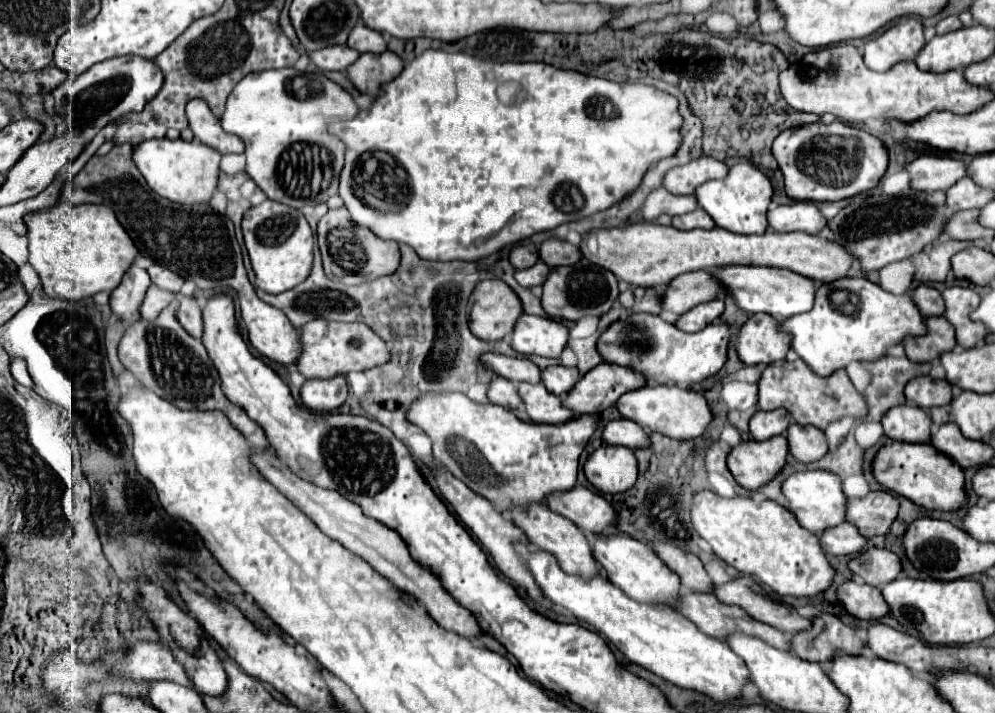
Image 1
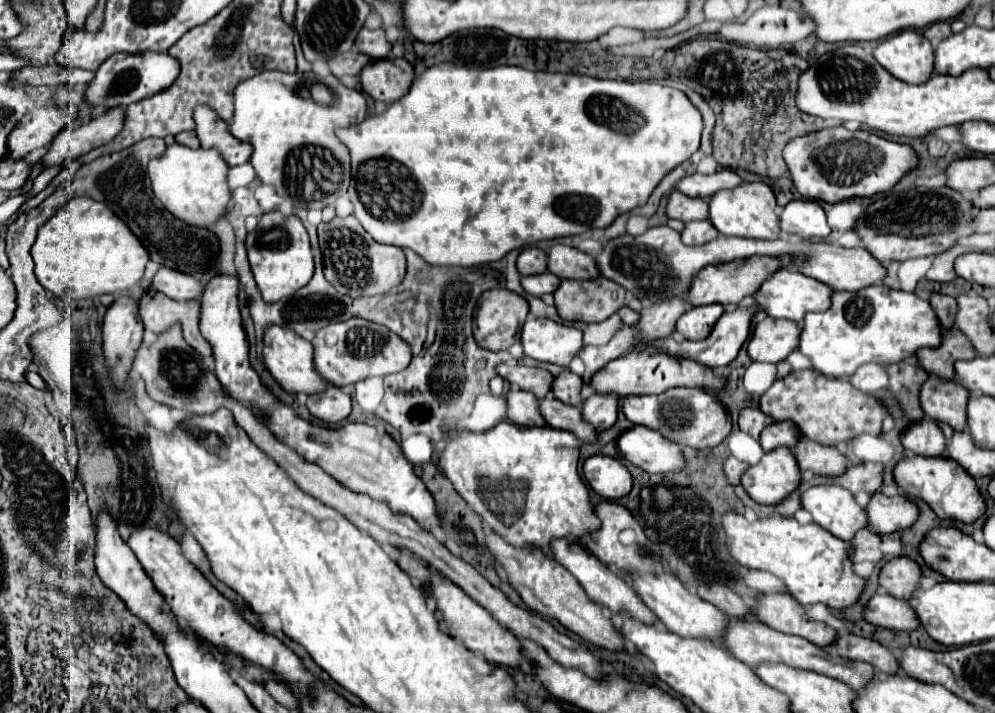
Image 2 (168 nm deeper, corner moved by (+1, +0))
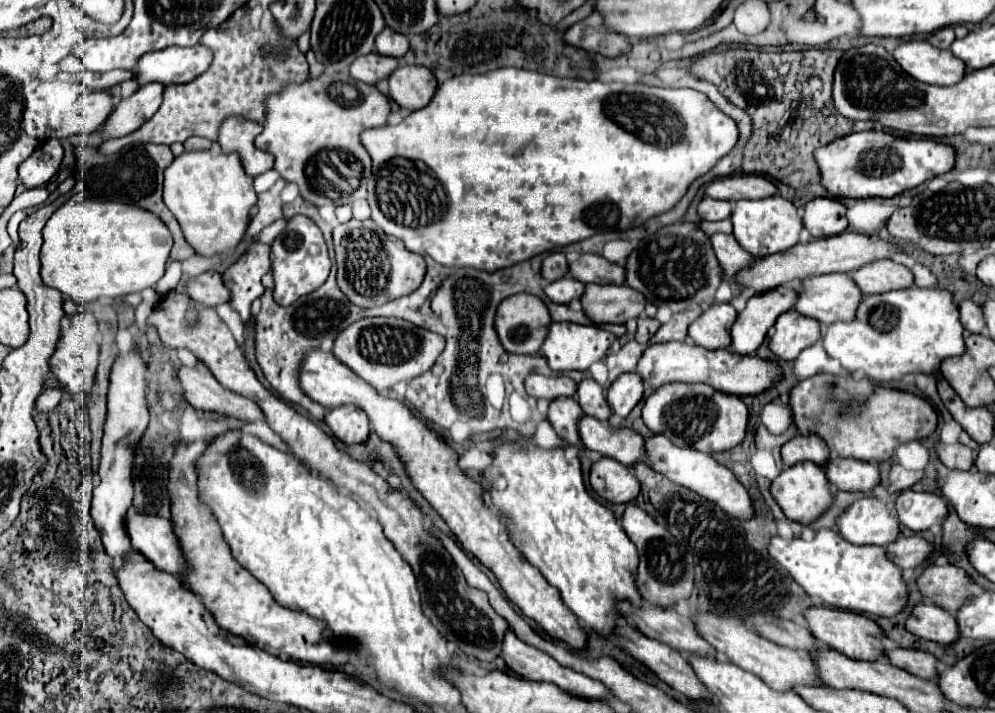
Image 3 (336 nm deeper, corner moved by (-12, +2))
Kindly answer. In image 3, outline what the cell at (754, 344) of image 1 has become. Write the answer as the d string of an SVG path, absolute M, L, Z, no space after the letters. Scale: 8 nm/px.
M784 312L776 320L776 332L770 340L770 350L782 360L796 360L798 354L822 338L818 320L802 316L800 312Z

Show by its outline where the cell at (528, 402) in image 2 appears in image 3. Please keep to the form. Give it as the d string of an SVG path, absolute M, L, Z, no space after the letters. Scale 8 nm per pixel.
M558 398L550 404L548 420L554 426L556 434L566 440L572 446L582 446L580 434L578 434L578 422L582 420L584 412L576 398Z

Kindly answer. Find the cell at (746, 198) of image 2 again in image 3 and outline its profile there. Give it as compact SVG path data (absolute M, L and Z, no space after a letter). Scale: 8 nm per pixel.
M770 196L764 200L740 200L736 202L730 220L734 224L734 238L754 258L764 258L792 248L794 244L798 244L800 232L804 228L796 206L782 196Z

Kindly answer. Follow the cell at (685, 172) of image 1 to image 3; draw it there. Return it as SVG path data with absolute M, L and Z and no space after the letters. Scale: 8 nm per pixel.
M758 174L716 178L706 188L706 196L716 198L716 200L730 200L730 202L738 202L744 198L760 200L772 194L778 194L778 188L768 178L758 176Z

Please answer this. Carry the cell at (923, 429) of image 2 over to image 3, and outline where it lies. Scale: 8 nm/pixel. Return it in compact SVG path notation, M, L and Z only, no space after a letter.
M936 444L938 458L948 470L970 470L974 466L974 452L964 444Z

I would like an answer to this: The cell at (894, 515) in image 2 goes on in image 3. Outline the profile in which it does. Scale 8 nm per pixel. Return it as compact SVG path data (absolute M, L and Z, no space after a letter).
M906 490L896 500L898 520L914 532L940 526L948 516L948 504L942 496L934 492L914 492Z

